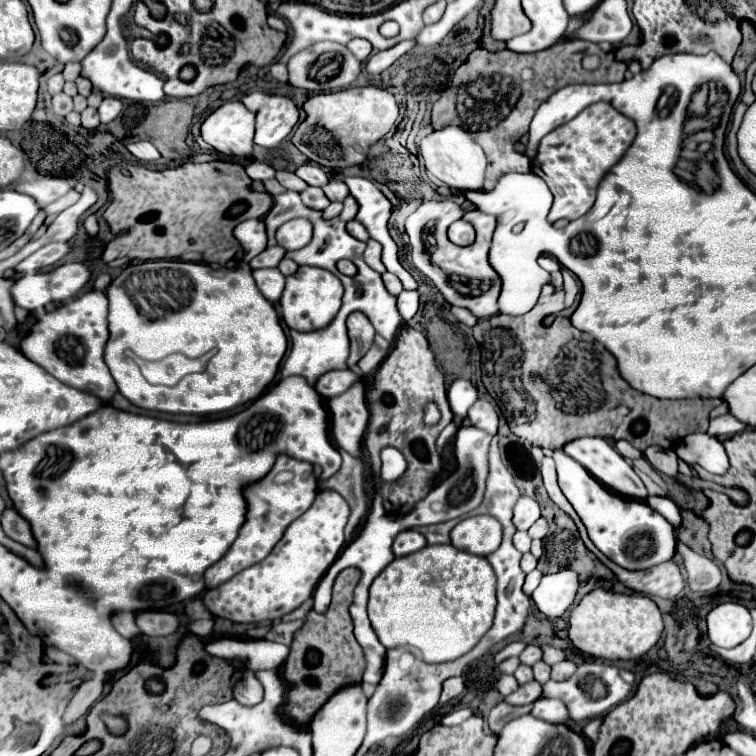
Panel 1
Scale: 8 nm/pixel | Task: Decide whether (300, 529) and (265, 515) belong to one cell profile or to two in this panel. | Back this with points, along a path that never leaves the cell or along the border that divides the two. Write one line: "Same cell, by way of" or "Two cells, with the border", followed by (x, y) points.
Two cells, with the border (223, 583), (232, 579), (232, 577), (241, 573), (244, 569), (263, 561), (272, 552), (276, 543), (282, 539), (286, 529), (312, 506), (320, 489)

